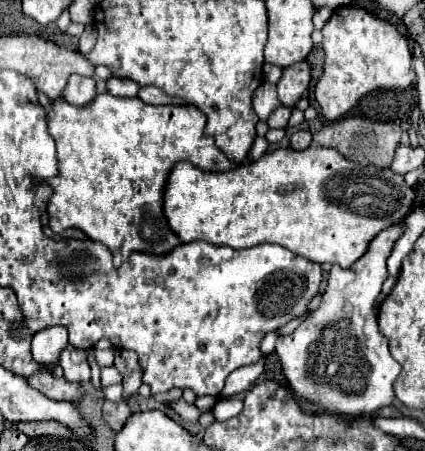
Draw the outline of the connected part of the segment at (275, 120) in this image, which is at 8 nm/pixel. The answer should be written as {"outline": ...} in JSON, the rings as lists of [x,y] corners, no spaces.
{"outline":[[[281,106],[281,108],[277,108],[275,112],[269,114],[267,124],[269,124],[269,128],[285,128],[287,122],[289,122],[289,116],[291,116],[291,108]]]}

